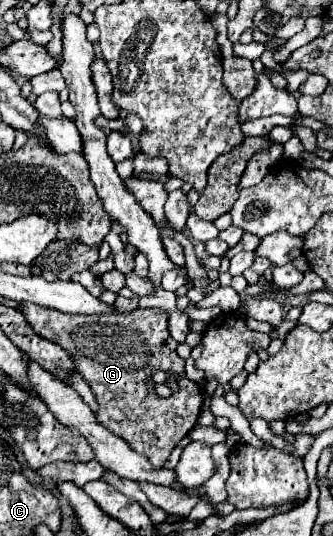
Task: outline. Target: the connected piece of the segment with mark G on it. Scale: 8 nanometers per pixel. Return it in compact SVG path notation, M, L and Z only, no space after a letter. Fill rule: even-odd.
M35 303L19 305L39 337L57 343L71 355L75 371L87 381L99 403L97 421L117 437L123 437L133 451L145 455L153 467L161 467L175 445L193 429L203 401L203 389L183 375L185 359L175 353L177 343L167 331L167 313L137 307L129 313L65 315ZM157 371L179 373L179 389L169 399L145 387L145 379Z

